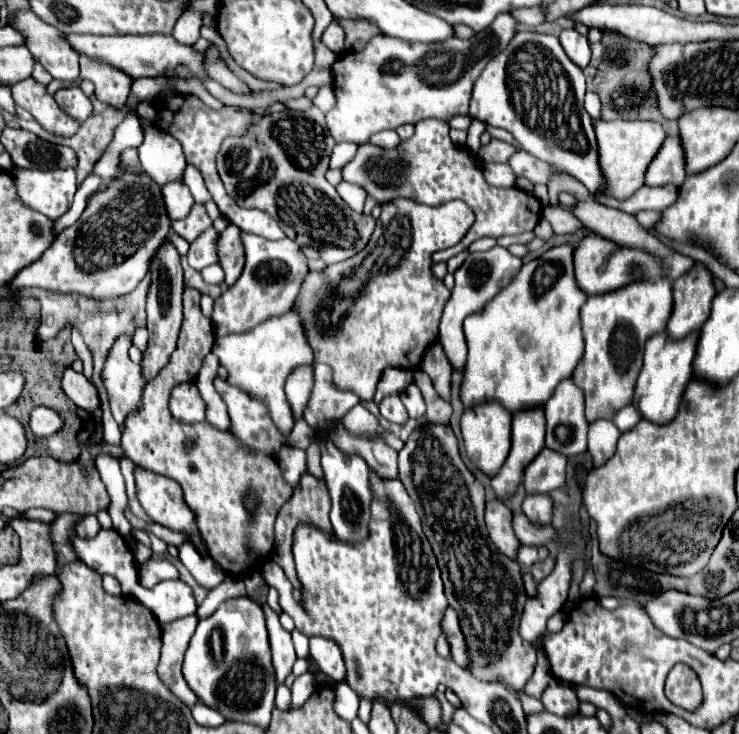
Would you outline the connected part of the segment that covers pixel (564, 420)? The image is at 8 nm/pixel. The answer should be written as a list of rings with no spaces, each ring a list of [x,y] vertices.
[[[572,376],[564,378],[548,404],[544,404],[546,412],[546,448],[556,450],[564,456],[574,456],[586,452],[586,434],[588,434],[588,420],[584,416],[584,392],[578,384],[574,384]]]

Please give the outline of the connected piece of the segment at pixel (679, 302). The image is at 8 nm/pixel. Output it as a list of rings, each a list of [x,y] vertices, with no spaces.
[[[698,262],[686,276],[674,280],[672,292],[674,308],[668,318],[666,332],[678,340],[700,330],[710,316],[710,304],[716,296],[710,270]]]

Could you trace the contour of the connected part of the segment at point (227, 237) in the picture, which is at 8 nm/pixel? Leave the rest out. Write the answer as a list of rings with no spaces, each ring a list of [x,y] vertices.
[[[228,226],[224,232],[220,232],[220,240],[216,242],[218,246],[218,264],[226,274],[226,284],[232,286],[245,264],[245,251],[240,242],[240,234],[238,234],[238,226]]]

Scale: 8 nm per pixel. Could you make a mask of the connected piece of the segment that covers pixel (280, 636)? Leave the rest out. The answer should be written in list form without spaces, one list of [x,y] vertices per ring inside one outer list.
[[[263,605],[266,624],[268,624],[268,634],[270,634],[270,650],[272,650],[272,664],[276,672],[276,684],[284,684],[286,676],[292,674],[292,664],[296,660],[294,646],[290,632],[282,628],[278,614],[268,606]]]

